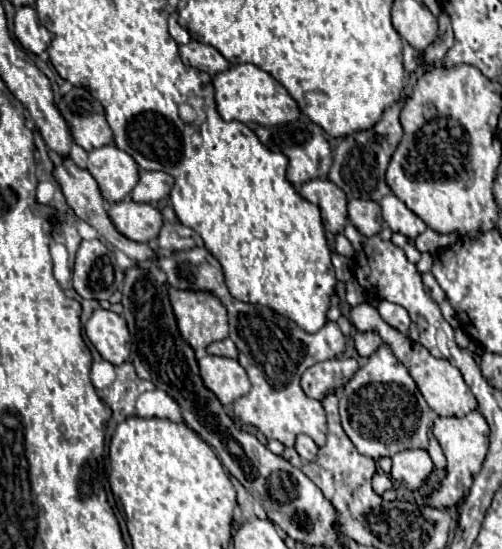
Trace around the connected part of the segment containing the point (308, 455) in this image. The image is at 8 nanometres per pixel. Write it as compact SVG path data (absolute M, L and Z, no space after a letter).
M304 434L296 438L294 448L296 448L296 452L300 454L302 462L314 462L314 458L316 458L316 454L318 454L318 446L314 444L314 440L312 440L310 436L304 436Z

